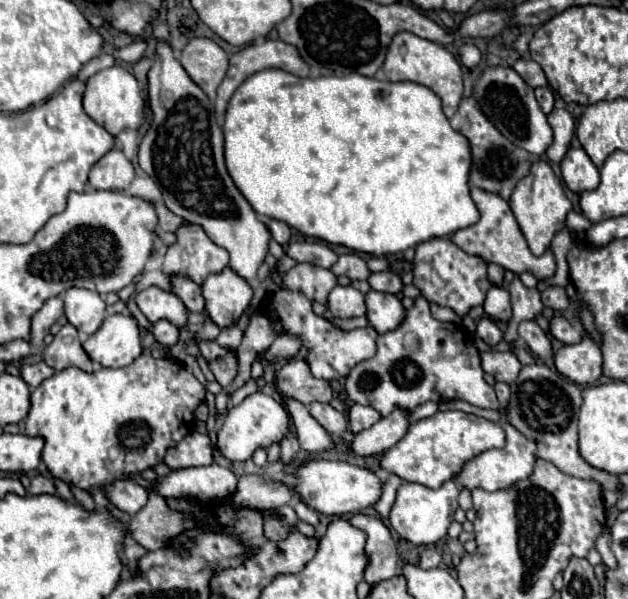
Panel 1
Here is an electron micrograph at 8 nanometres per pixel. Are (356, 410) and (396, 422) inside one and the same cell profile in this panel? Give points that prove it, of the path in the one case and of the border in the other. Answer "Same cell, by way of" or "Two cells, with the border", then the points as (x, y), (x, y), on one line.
Two cells, with the border (356, 434), (376, 424), (376, 422), (378, 422), (378, 420), (380, 420), (381, 417)

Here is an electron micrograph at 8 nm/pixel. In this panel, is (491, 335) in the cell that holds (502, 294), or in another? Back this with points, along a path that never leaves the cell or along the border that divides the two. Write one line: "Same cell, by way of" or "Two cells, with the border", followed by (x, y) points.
Two cells, with the border (485, 315), (488, 315), (490, 318), (493, 318), (493, 320), (497, 321), (500, 324)

